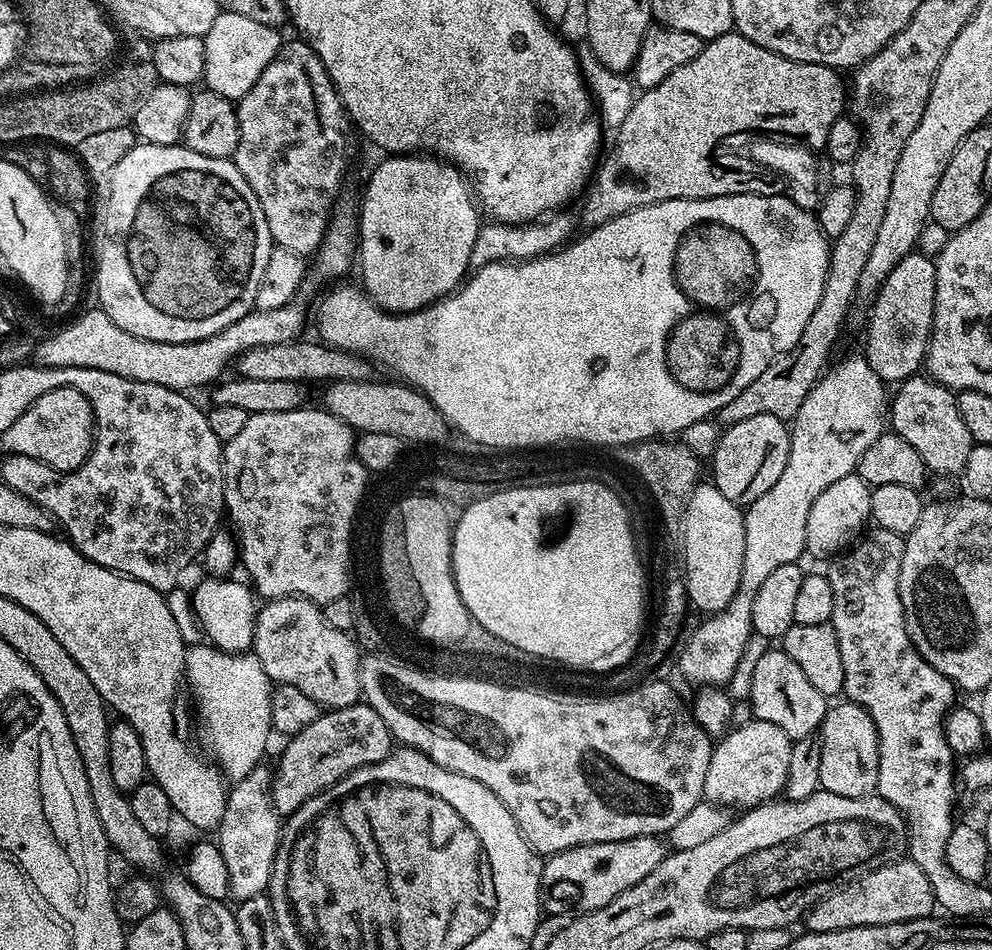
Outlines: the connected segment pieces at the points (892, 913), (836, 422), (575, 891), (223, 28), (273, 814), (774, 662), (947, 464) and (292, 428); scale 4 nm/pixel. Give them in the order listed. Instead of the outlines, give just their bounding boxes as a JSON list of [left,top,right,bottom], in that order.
[[803,858,938,932],[680,354,886,686],[541,836,668,915],[203,12,282,102],[218,762,282,902],[746,650,830,741],[890,374,973,477],[224,406,363,606]]

